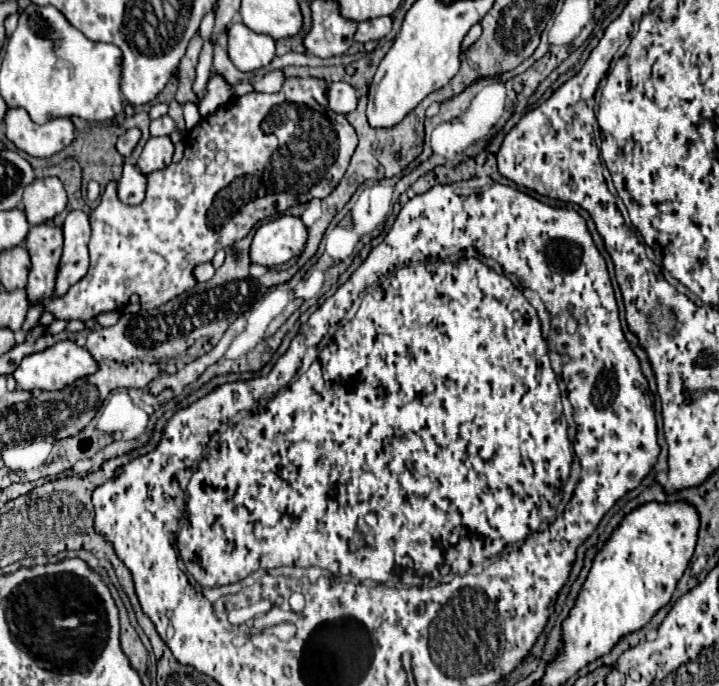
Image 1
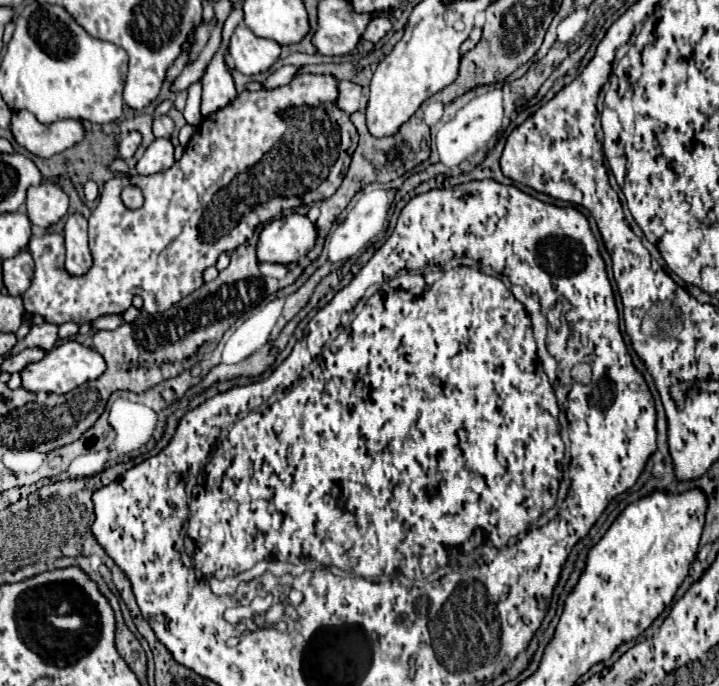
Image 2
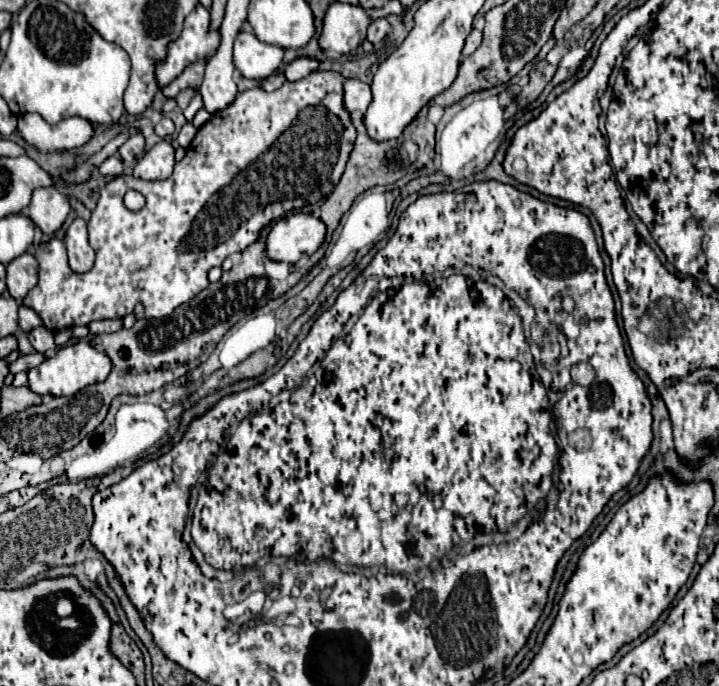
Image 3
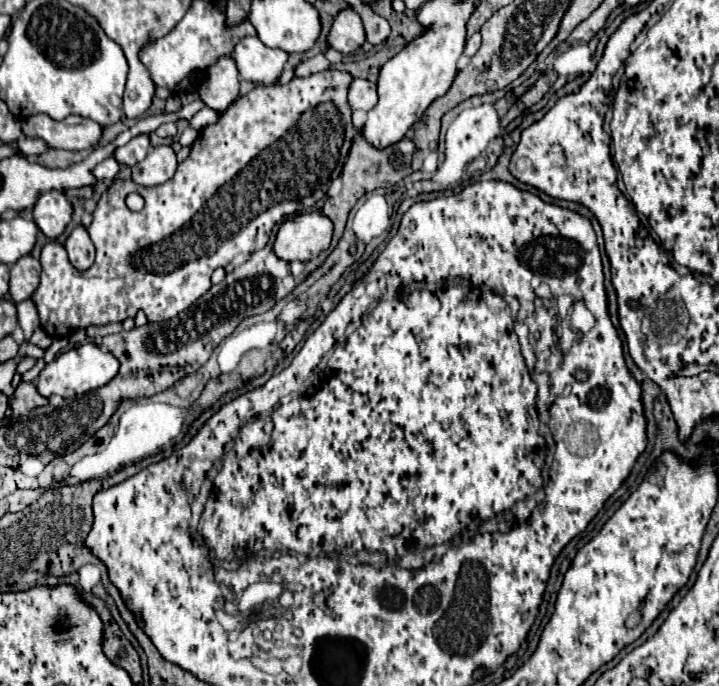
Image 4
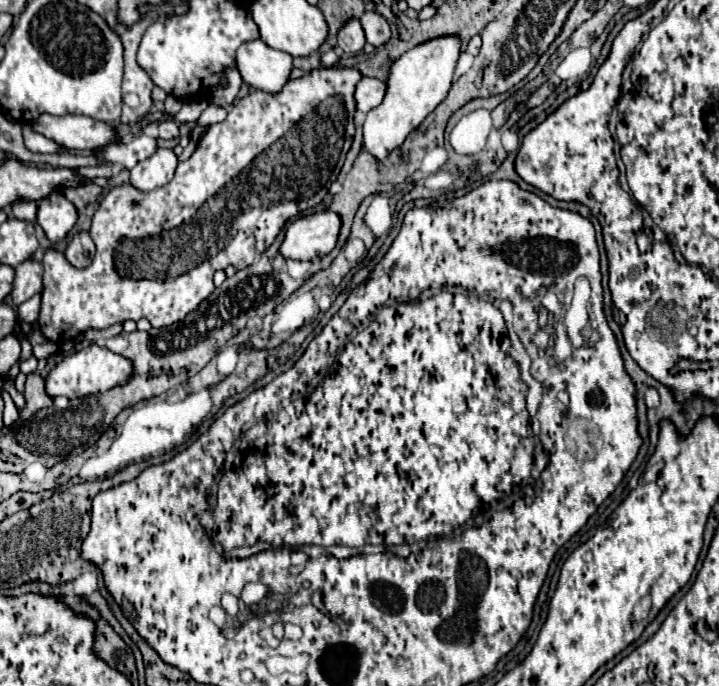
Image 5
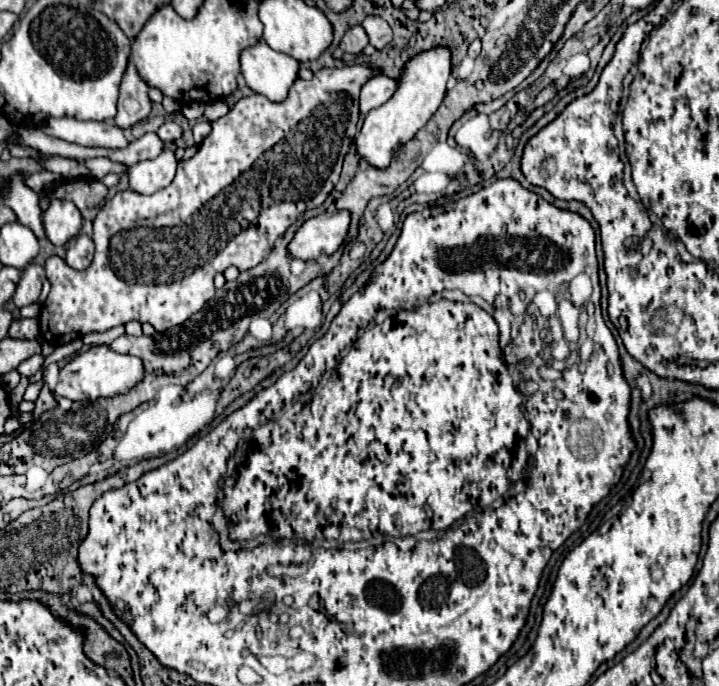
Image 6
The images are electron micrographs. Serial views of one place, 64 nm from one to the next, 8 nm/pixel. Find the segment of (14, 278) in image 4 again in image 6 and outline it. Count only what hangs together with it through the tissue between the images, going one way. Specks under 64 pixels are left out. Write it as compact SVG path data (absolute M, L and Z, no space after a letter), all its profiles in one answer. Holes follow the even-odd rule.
M28 264L22 272L20 272L20 282L16 286L16 292L12 296L14 304L18 308L32 304L34 300L38 300L40 290L42 290L42 282L44 282L44 268L40 264Z

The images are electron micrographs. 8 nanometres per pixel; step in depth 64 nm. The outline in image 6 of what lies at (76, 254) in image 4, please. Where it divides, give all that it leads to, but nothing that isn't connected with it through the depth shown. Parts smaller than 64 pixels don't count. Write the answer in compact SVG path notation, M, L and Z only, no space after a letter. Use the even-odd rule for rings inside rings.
M80 234L70 246L68 246L68 252L66 252L66 264L72 266L74 270L84 270L90 266L94 258L94 242L90 236L86 234Z

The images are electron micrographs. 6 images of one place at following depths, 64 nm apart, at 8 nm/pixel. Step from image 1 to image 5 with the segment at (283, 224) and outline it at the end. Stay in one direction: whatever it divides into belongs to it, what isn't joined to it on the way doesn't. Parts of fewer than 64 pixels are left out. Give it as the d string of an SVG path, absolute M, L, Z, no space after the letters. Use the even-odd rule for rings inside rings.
M314 212L292 220L284 232L280 254L290 260L312 260L328 254L338 240L340 218L334 212Z

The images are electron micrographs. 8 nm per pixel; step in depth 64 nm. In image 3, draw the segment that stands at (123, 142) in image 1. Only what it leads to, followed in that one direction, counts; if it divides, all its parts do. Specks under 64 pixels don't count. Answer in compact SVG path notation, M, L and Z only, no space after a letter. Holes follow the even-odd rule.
M140 132L132 134L122 146L120 146L120 156L122 160L128 164L128 162L134 162L134 158L144 150L144 136Z

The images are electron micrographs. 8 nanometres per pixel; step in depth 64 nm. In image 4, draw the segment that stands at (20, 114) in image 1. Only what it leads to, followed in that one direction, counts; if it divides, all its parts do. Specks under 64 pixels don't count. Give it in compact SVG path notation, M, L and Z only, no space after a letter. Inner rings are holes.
M34 114L22 122L22 132L28 138L40 138L48 148L84 150L98 142L100 124L84 116L66 116L64 120L52 120L46 114Z

